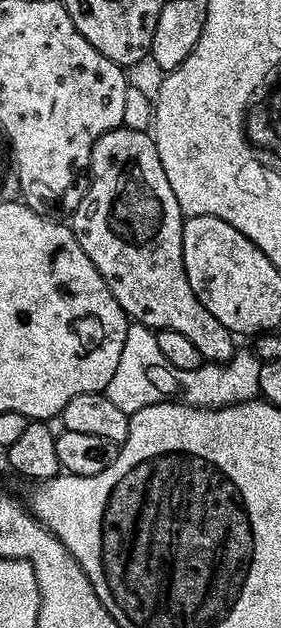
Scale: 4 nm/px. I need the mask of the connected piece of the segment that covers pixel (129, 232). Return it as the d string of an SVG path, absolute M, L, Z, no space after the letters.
M120 126L103 134L92 149L90 178L91 174L92 183L87 183L82 200L71 211L70 229L82 252L90 256L102 280L106 280L114 300L118 300L133 323L147 326L153 332L182 332L182 336L187 336L194 348L202 352L205 363L223 364L231 360L238 349L237 343L232 343L234 335L206 312L202 300L198 300L194 288L190 288L182 252L185 215L178 208L178 199L170 188L170 180L166 180L166 172L162 172L162 160L158 160L158 148L151 133Z

